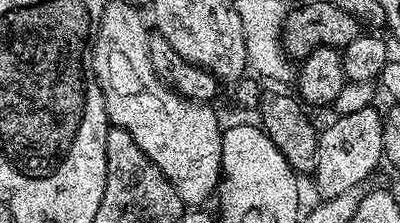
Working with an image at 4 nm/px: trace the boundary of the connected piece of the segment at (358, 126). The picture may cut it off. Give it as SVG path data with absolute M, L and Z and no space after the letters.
M375 105L362 108L362 112L350 112L333 117L328 127L319 131L318 160L314 171L316 190L321 199L341 196L356 187L363 187L363 182L376 170L376 165L384 158L382 144L382 124L384 115Z

